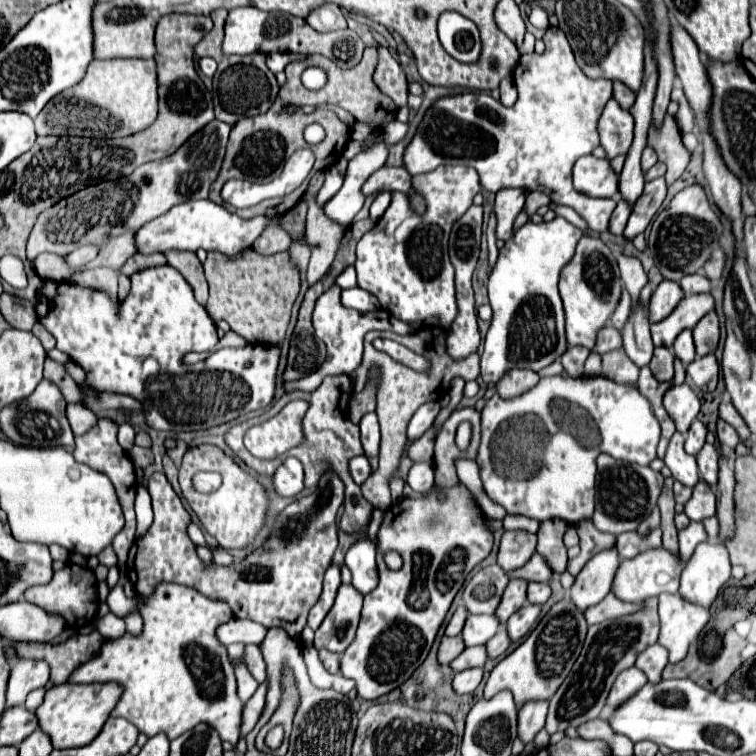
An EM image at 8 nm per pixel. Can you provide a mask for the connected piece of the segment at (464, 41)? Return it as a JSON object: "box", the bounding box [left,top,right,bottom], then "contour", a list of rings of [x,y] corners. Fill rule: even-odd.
{"box":[438,11,482,63],"contour":[[[446,11],[438,19],[438,35],[444,51],[460,63],[476,63],[482,51],[478,27],[456,11]]]}

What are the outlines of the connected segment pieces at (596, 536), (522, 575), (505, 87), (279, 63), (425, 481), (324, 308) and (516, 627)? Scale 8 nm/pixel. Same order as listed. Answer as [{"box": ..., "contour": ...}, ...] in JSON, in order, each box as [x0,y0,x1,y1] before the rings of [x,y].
[{"box":[568,519,616,575],"contour":[[[590,519],[580,521],[580,525],[576,525],[578,537],[580,537],[580,555],[572,561],[568,561],[568,573],[578,575],[582,571],[582,567],[600,551],[616,545],[616,537],[610,533],[600,533]]]},{"box":[508,553,552,581],"contour":[[[534,553],[528,561],[528,565],[524,565],[522,569],[516,569],[512,573],[508,573],[510,579],[524,579],[524,581],[548,581],[552,577],[552,569],[548,567],[548,563],[544,561],[544,557],[540,557],[538,553]]]},{"box":[498,77,516,107],"contour":[[[510,77],[502,79],[498,89],[500,89],[500,103],[502,103],[504,107],[510,107],[510,105],[514,105],[514,101],[516,101],[516,87],[514,87],[512,79],[510,79]]]},{"box":[266,53,307,73],"contour":[[[270,53],[266,55],[266,64],[274,73],[278,73],[278,71],[284,71],[288,61],[304,61],[307,56],[302,53]]]},{"box":[406,463,434,493],"contour":[[[414,463],[406,483],[416,493],[426,493],[434,485],[434,465],[432,463]]]},{"box":[314,285,412,355],"contour":[[[332,285],[326,293],[322,293],[322,297],[316,301],[316,309],[314,309],[314,329],[316,335],[326,343],[328,347],[328,355],[362,355],[362,343],[364,343],[364,335],[372,329],[380,329],[380,331],[394,331],[398,335],[410,335],[412,329],[410,325],[398,323],[388,311],[378,309],[376,313],[360,313],[356,309],[348,309],[342,305],[340,301],[340,287]]]},{"box":[506,605,540,643],"contour":[[[524,605],[520,611],[516,611],[508,623],[506,623],[506,631],[508,631],[508,637],[512,643],[518,643],[524,635],[528,635],[536,623],[540,619],[540,607],[538,605]]]}]

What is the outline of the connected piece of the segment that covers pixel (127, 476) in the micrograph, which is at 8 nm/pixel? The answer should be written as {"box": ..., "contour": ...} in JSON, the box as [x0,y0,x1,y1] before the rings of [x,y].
{"box":[72,419,138,569],"contour":[[[98,419],[98,423],[96,423],[86,435],[76,437],[76,449],[74,449],[72,455],[76,457],[76,461],[80,461],[80,463],[84,463],[84,465],[88,465],[88,467],[92,467],[92,469],[104,473],[104,475],[112,481],[112,485],[114,485],[114,489],[116,489],[116,493],[118,493],[118,499],[120,499],[120,505],[122,505],[122,511],[124,511],[126,525],[124,525],[124,529],[114,537],[112,547],[114,547],[116,557],[118,557],[118,567],[122,569],[122,567],[126,565],[128,549],[130,549],[132,541],[136,541],[134,495],[136,495],[136,485],[138,485],[138,483],[136,483],[136,475],[134,475],[134,465],[132,465],[132,461],[130,461],[128,453],[118,445],[116,433],[118,433],[118,425],[116,425],[114,421],[110,421],[110,419]]]}

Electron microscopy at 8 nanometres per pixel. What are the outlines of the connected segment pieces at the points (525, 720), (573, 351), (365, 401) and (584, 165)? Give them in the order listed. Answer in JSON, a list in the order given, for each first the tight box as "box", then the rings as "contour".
[{"box":[518,699,548,743],"contour":[[[542,699],[526,701],[520,707],[520,713],[518,713],[518,737],[524,743],[534,741],[534,735],[544,727],[546,713],[548,713],[548,701],[542,701]]]},{"box":[562,347,590,377],"contour":[[[568,347],[562,355],[562,365],[564,365],[564,371],[572,377],[582,377],[584,373],[584,361],[588,357],[590,349],[586,347]]]},{"box":[350,385,376,423],"contour":[[[368,385],[364,391],[356,393],[356,395],[350,399],[350,421],[352,421],[352,423],[358,423],[366,413],[370,413],[370,411],[376,409],[374,393],[376,393],[376,389]]]},{"box":[572,155,618,197],"contour":[[[584,155],[574,163],[572,169],[574,187],[588,197],[614,197],[618,175],[612,171],[606,159]]]}]

